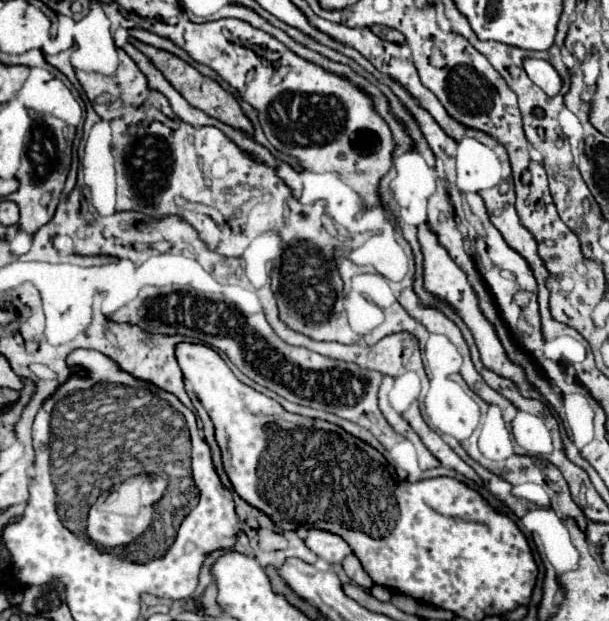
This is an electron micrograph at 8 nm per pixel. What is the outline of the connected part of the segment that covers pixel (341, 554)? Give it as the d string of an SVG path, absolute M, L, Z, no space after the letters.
M310 529L308 537L304 541L306 541L306 547L310 551L314 551L320 559L324 559L330 565L340 563L346 555L352 553L350 545L342 537L338 537L334 533L328 533L328 531Z

